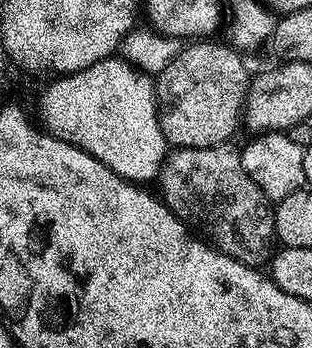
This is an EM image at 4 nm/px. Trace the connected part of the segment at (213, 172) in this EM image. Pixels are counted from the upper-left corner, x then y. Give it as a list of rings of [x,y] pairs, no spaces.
[[[226,145],[203,149],[175,148],[158,170],[157,192],[163,203],[178,216],[179,221],[185,221],[191,230],[201,234],[218,252],[226,253],[245,265],[262,267],[276,252],[272,202],[264,195],[264,191],[260,191],[260,187],[248,175],[248,171],[244,171],[241,152],[237,148],[235,150],[230,148]]]

